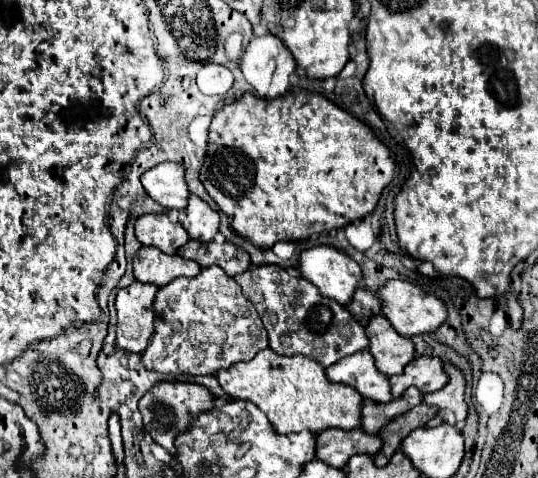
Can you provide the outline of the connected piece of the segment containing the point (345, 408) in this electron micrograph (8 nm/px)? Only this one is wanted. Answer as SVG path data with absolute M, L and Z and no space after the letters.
M265 348L249 362L237 362L227 370L217 372L221 388L233 400L253 402L271 422L277 434L291 432L321 432L327 428L353 430L359 426L361 396L345 384L329 384L325 380L325 368L305 356L279 356L271 348Z

